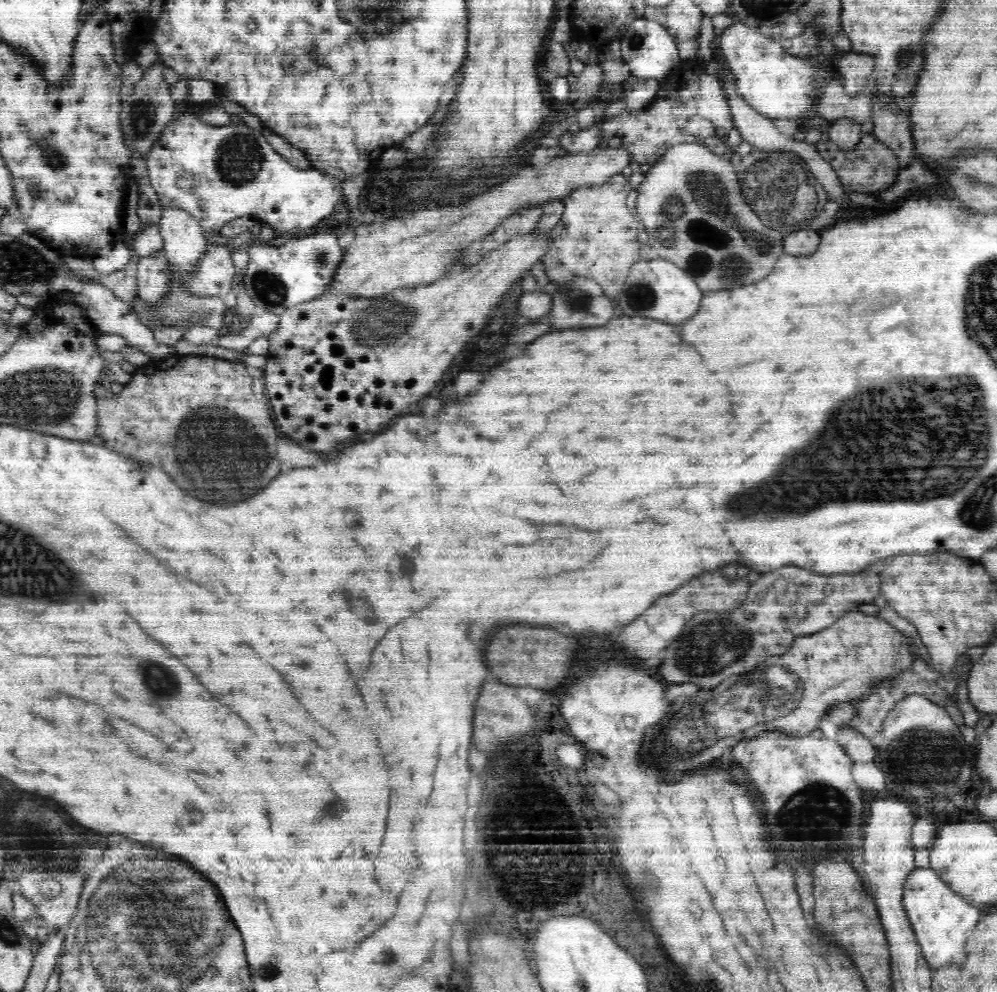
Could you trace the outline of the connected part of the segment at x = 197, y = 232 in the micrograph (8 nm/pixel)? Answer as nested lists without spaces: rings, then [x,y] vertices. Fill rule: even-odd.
[[[170,205],[161,210],[160,232],[163,239],[162,249],[170,261],[180,269],[193,263],[204,250],[206,231],[200,223],[179,205]]]

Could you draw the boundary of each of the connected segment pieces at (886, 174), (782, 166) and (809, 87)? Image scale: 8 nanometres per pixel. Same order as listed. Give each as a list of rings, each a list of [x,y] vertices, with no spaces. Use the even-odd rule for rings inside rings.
[[[874,132],[872,134],[862,134],[855,147],[844,149],[838,147],[837,143],[831,140],[820,140],[815,144],[819,155],[829,162],[830,167],[836,173],[838,180],[846,191],[858,192],[858,194],[873,195],[890,188],[896,182],[896,176],[900,174],[902,167],[896,158],[894,150],[886,145],[883,141],[876,139]]]
[[[752,147],[746,156],[740,158],[739,163],[735,165],[735,170],[748,206],[751,206],[751,209],[761,218],[764,226],[771,227],[782,236],[792,235],[798,230],[809,228],[811,221],[820,213],[822,204],[826,204],[828,200],[827,192],[820,181],[812,175],[804,159],[790,151],[768,151]]]
[[[734,18],[732,24],[719,35],[720,49],[729,73],[734,77],[737,93],[754,107],[756,112],[774,120],[804,122],[813,117],[815,94],[821,82],[832,69],[815,66],[808,60],[784,52],[778,40],[766,37],[755,27]]]

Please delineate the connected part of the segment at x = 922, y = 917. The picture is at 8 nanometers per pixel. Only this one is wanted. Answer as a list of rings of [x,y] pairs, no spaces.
[[[916,867],[905,879],[904,894],[902,894],[902,905],[908,915],[910,927],[932,970],[942,964],[966,960],[964,942],[980,920],[980,910],[976,908],[977,905],[964,902],[964,898],[960,898],[960,894],[956,894],[956,892],[952,894],[953,890],[944,884],[945,882],[936,876],[932,867]]]

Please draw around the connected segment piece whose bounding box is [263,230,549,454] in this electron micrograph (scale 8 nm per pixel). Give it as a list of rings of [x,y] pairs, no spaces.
[[[534,230],[530,234],[526,234],[526,236],[516,236],[516,238],[512,238],[509,242],[502,244],[504,248],[500,248],[498,252],[496,252],[496,249],[491,250],[488,254],[484,255],[483,260],[472,265],[472,268],[466,268],[463,272],[456,273],[454,278],[444,276],[442,280],[437,280],[434,284],[426,283],[420,286],[420,288],[397,287],[396,290],[389,291],[388,294],[376,295],[374,297],[352,297],[352,295],[348,297],[346,294],[334,291],[333,293],[325,293],[318,298],[286,309],[280,315],[280,322],[276,330],[263,334],[269,342],[269,352],[265,355],[267,363],[263,369],[264,392],[269,400],[270,408],[275,414],[280,434],[301,444],[312,452],[323,454],[327,453],[328,450],[334,450],[336,446],[340,446],[340,442],[355,441],[356,438],[367,436],[371,433],[378,433],[379,430],[384,430],[385,426],[390,425],[400,414],[409,412],[412,406],[416,406],[420,398],[424,398],[436,386],[436,382],[448,370],[448,366],[452,364],[454,356],[462,350],[462,346],[472,336],[476,336],[482,328],[485,328],[484,324],[486,324],[490,312],[502,300],[502,296],[510,288],[510,284],[514,280],[518,281],[520,276],[522,276],[522,272],[530,270],[539,261],[541,256],[545,254],[545,250],[549,246],[548,238],[549,232],[535,234]]]

